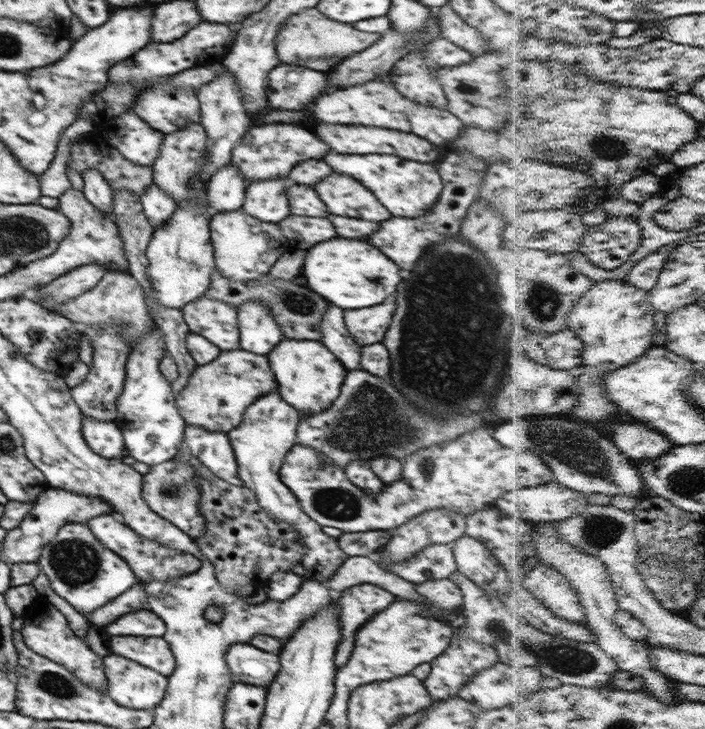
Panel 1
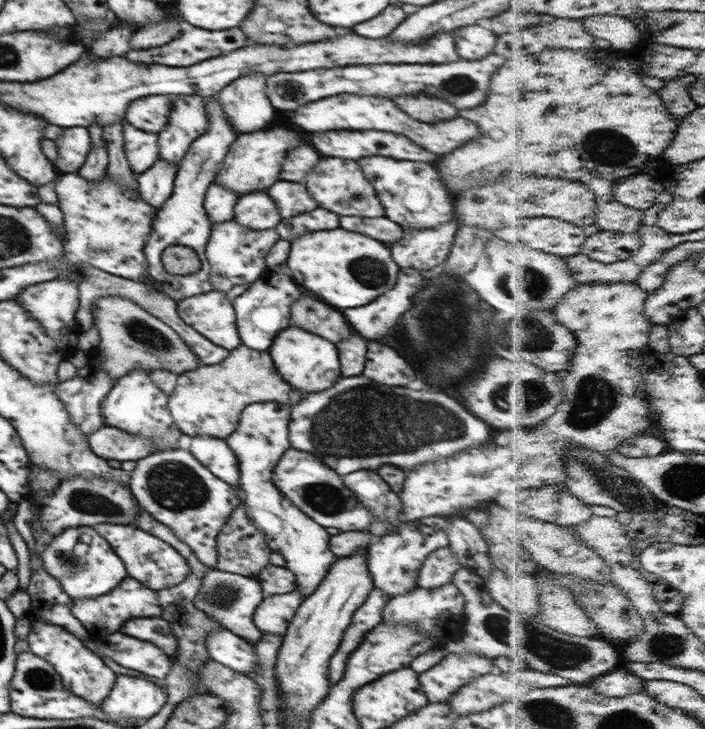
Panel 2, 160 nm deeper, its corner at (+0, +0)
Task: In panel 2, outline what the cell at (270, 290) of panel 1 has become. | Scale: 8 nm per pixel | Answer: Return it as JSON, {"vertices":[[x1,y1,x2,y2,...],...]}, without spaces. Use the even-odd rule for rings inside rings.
{"vertices":[[302,296,291,306,291,324,310,330,337,344,348,338,348,324,344,316,324,302]]}

